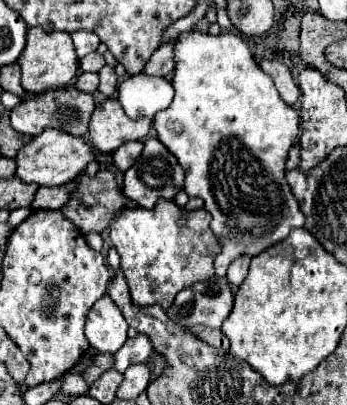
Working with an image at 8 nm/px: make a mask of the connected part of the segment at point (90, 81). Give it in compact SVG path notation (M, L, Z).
M82 73L76 79L76 89L84 93L94 93L98 89L98 73Z

